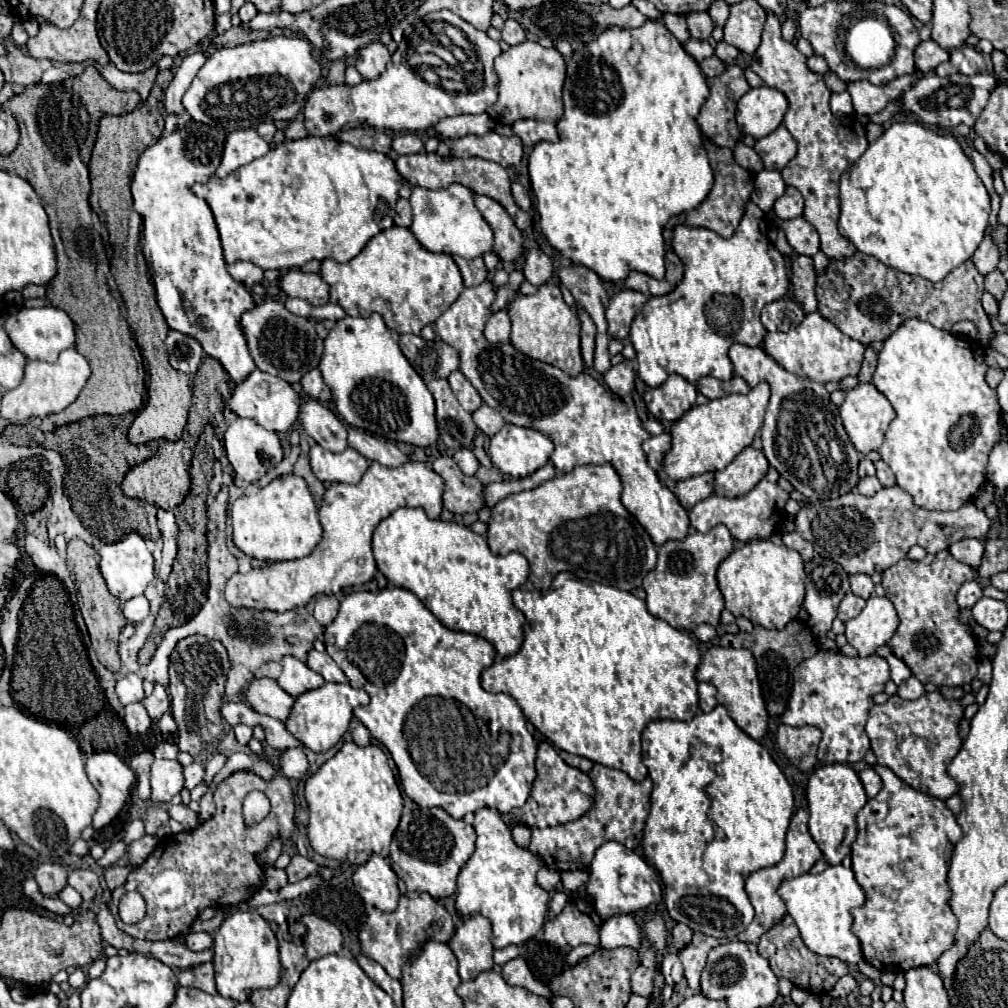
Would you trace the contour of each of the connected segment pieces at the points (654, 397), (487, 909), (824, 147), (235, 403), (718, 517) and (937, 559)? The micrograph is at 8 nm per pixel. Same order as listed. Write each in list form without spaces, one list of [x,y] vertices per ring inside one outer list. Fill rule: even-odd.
[[[670,375],[664,385],[644,393],[644,403],[658,421],[678,421],[694,401],[696,387],[680,375]]]
[[[496,809],[476,811],[474,829],[476,829],[476,835],[478,835],[476,851],[466,861],[466,865],[460,869],[458,891],[456,891],[456,911],[462,917],[472,915],[472,913],[480,913],[480,915],[488,917],[490,923],[492,923],[492,945],[496,949],[502,949],[506,945],[520,945],[526,939],[534,937],[542,929],[546,915],[548,915],[550,895],[536,883],[536,873],[544,865],[544,861],[536,853],[532,853],[530,849],[522,849],[522,847],[516,845],[508,825],[502,821],[502,817]]]
[[[768,13],[762,43],[752,57],[752,71],[758,73],[768,87],[782,91],[790,103],[784,115],[784,127],[792,133],[798,143],[796,157],[782,169],[786,185],[796,187],[804,201],[804,219],[810,221],[820,235],[820,249],[828,259],[846,259],[856,253],[856,247],[838,233],[838,179],[842,173],[860,159],[868,147],[866,127],[854,117],[834,117],[828,101],[830,89],[824,83],[820,73],[814,73],[806,65],[806,57],[780,35],[780,19],[774,13]]]
[[[254,369],[244,381],[234,385],[232,395],[226,399],[226,407],[230,411],[234,411],[238,417],[252,419],[268,431],[282,433],[282,431],[288,431],[296,423],[298,409],[300,409],[300,397],[290,387],[290,383],[286,383],[284,379],[274,377],[270,373],[264,373],[260,369]]]
[[[762,479],[744,497],[728,499],[728,497],[712,493],[708,499],[696,503],[692,509],[688,509],[690,525],[696,531],[706,533],[712,527],[716,527],[716,525],[722,523],[722,525],[726,525],[730,529],[732,537],[738,539],[738,541],[742,541],[742,543],[752,541],[752,539],[768,539],[776,531],[778,523],[784,519],[784,503],[786,503],[786,499],[788,499],[788,493],[778,483],[770,483],[768,479]]]
[[[948,551],[926,555],[924,561],[900,559],[882,573],[886,597],[894,603],[900,617],[900,625],[888,641],[888,647],[910,667],[918,681],[934,683],[936,687],[962,687],[976,677],[980,659],[978,643],[960,621],[960,607],[956,603],[960,585],[972,579],[974,569],[956,561]]]

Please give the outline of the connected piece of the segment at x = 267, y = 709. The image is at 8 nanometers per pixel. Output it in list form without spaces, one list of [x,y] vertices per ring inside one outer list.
[[[264,677],[254,679],[250,683],[246,699],[254,711],[280,719],[280,721],[288,721],[292,705],[294,705],[292,695],[280,689],[280,685],[274,679],[264,679]]]

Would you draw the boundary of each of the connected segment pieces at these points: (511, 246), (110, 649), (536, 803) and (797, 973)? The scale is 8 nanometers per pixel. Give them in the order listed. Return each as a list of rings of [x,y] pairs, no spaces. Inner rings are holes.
[[[476,195],[476,207],[494,231],[494,253],[508,263],[518,259],[524,249],[524,239],[520,229],[514,225],[512,217],[504,211],[504,207],[484,195]]]
[[[72,539],[68,543],[68,563],[74,563],[74,583],[80,593],[80,611],[84,618],[90,641],[98,661],[112,673],[120,671],[120,657],[118,657],[118,635],[122,627],[126,625],[126,617],[122,615],[120,601],[108,593],[108,587],[104,585],[104,577],[100,573],[100,555],[94,547],[84,543],[82,539]]]
[[[548,741],[540,743],[538,757],[536,757],[536,779],[532,785],[532,793],[530,793],[528,801],[516,811],[520,821],[524,825],[528,825],[530,829],[556,827],[556,825],[564,825],[564,823],[580,819],[582,815],[586,815],[592,809],[592,805],[594,805],[592,779],[586,773],[582,773],[580,769],[566,765]]]
[[[786,915],[768,933],[764,933],[760,937],[758,951],[760,951],[762,957],[766,957],[770,961],[770,969],[774,971],[776,977],[786,977],[796,987],[806,989],[812,995],[828,993],[828,989],[832,989],[832,985],[848,973],[848,965],[844,961],[834,959],[834,957],[822,957],[822,955],[816,955],[816,953],[810,951],[804,945],[804,941],[800,937],[800,931],[798,931],[798,927],[796,927],[796,923],[790,915]]]

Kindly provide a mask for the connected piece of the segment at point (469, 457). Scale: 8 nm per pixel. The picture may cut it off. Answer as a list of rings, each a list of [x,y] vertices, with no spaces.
[[[460,449],[458,453],[454,453],[454,461],[458,463],[458,467],[464,475],[474,475],[480,467],[478,459],[474,457],[474,453],[470,449]]]

